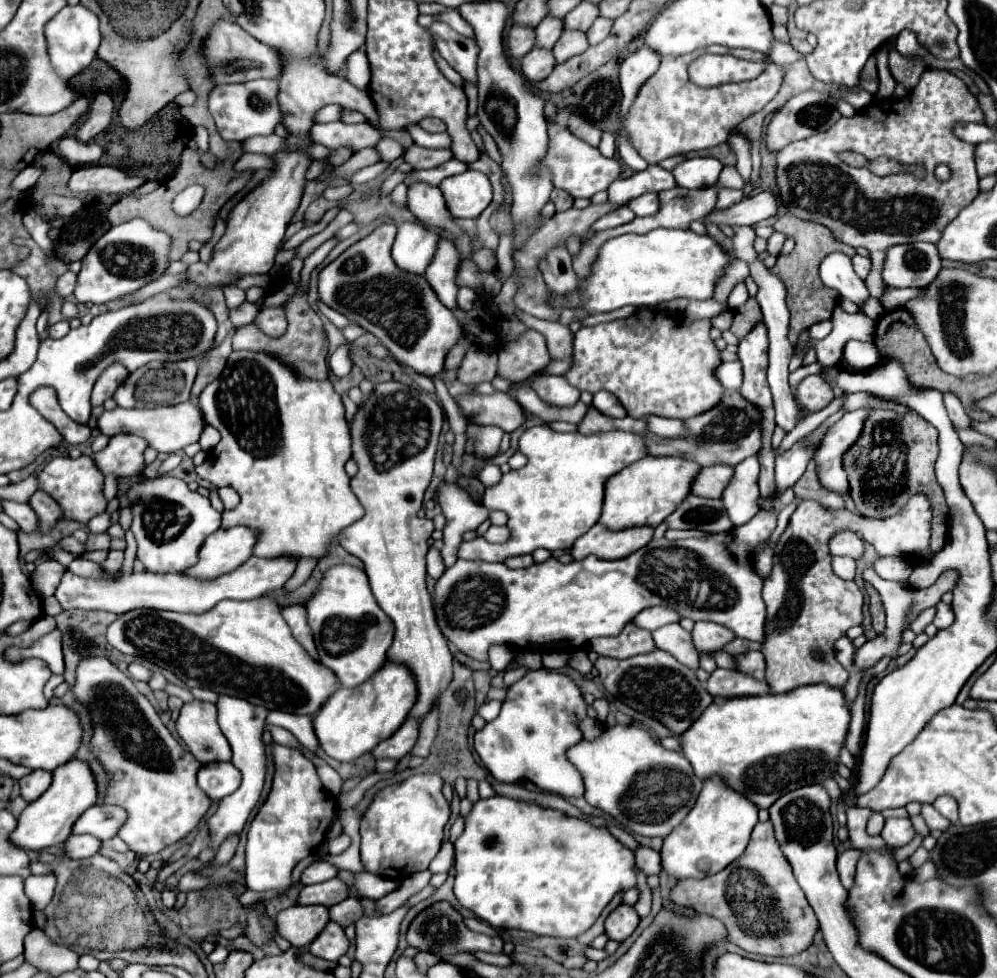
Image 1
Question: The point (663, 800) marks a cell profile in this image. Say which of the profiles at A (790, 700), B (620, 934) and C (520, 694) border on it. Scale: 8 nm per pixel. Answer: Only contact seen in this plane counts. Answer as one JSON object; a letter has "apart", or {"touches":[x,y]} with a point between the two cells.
{"A":{"touches":[691,766]},"B":"apart","C":{"touches":[575,766]}}

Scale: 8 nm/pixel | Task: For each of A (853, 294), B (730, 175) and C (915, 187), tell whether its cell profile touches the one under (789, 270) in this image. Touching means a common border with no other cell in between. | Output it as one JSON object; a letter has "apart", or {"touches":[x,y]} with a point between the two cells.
{"A":{"touches":[819,275]},"B":"apart","C":{"touches":[814,222]}}

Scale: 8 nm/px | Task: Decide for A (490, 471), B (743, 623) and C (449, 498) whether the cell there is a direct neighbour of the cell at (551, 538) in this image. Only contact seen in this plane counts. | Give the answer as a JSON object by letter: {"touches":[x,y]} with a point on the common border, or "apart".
{"A":{"touches":[496,482]},"B":{"touches":[480,559]},"C":{"touches":[457,550]}}

